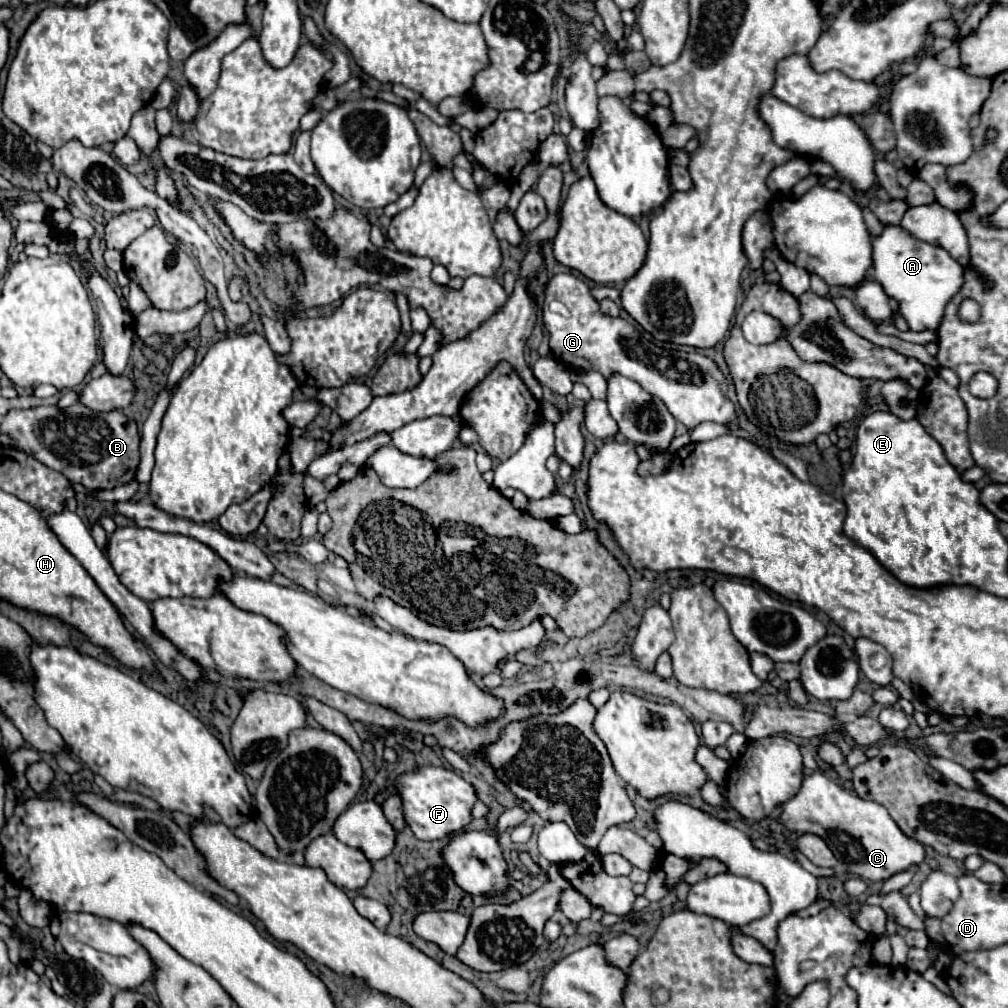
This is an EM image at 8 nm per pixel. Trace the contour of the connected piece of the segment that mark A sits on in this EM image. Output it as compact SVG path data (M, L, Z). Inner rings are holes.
M884 225L884 231L872 239L874 247L874 279L886 287L886 295L898 301L900 315L906 319L912 331L936 331L946 303L958 293L964 283L964 267L950 257L942 247L914 239L900 225Z

